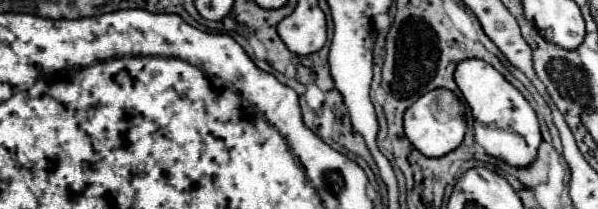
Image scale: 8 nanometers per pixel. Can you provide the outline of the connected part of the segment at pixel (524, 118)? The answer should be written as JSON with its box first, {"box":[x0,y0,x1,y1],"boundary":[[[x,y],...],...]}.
{"box":[455,58,541,166],"boundary":[[[479,58],[461,60],[455,68],[455,82],[473,112],[475,142],[489,156],[505,160],[511,166],[527,166],[527,162],[535,158],[535,150],[541,142],[541,132],[535,110],[529,106],[523,94],[511,82],[507,82],[501,72]]]}

